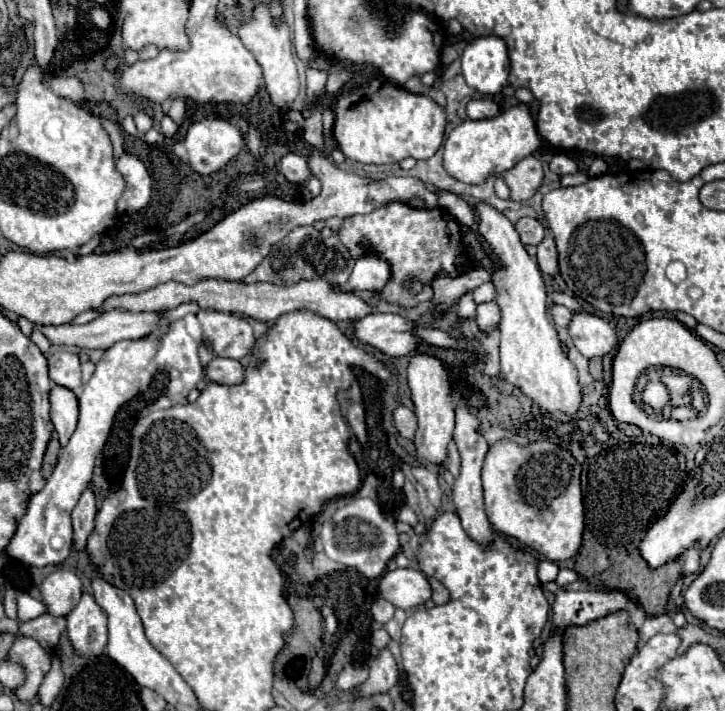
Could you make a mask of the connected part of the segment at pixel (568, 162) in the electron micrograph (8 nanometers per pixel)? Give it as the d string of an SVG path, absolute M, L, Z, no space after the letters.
M556 154L552 160L550 160L550 170L558 176L566 176L566 174L576 174L578 172L578 166L572 158L568 158L566 154Z

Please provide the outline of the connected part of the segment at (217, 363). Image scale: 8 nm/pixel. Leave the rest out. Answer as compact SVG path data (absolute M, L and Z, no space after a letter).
M214 358L208 364L206 376L208 376L208 380L218 382L218 384L228 384L228 386L242 384L244 366L238 360L232 360L232 358Z

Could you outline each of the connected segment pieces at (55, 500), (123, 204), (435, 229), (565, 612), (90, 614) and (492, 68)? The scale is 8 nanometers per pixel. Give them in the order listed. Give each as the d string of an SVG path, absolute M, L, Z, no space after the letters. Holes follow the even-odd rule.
M180 304L178 308L168 310L168 318L160 322L160 330L152 334L152 338L144 338L144 342L118 342L116 346L108 348L104 358L96 364L96 372L90 378L90 382L82 388L78 394L78 426L68 442L68 446L62 450L60 460L52 472L52 476L46 480L46 486L34 494L28 502L28 510L24 518L20 520L20 526L10 540L8 548L4 550L8 556L26 562L30 566L48 566L48 564L60 564L72 550L72 522L70 514L76 502L80 500L82 492L88 488L92 480L92 468L96 454L104 448L114 416L122 404L132 400L136 392L144 392L150 384L152 372L144 376L144 372L152 370L150 362L158 348L158 334L162 334L170 322L186 316L186 314L198 314L200 306L196 304Z
M122 154L116 160L116 166L124 174L124 180L126 180L126 190L124 190L122 198L118 200L118 212L134 214L150 202L152 178L150 178L146 166L142 164L142 160L132 154Z
M388 202L370 214L364 216L350 216L344 218L340 230L336 232L342 246L348 248L350 256L354 260L376 254L384 258L390 264L392 278L388 284L378 290L384 302L396 304L398 308L414 308L420 302L428 302L434 296L432 282L440 274L448 276L462 276L464 266L458 264L458 256L466 254L466 248L462 244L462 230L458 220L444 208L426 210L426 208L414 208L404 202ZM408 280L416 280L422 284L420 292L412 292L408 286Z
M546 582L542 588L556 594L556 602L552 606L552 632L564 632L570 626L586 626L588 622L618 610L626 610L638 630L646 619L644 610L640 606L632 606L624 594L604 594L596 590L566 592L556 582Z
M82 594L76 608L66 616L68 638L76 654L84 658L100 656L108 642L104 612L90 594Z
M476 38L462 54L466 84L484 96L498 94L508 84L510 60L502 38Z

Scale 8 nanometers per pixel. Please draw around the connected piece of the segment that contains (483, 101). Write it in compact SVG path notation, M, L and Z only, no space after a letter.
M478 98L470 100L466 106L466 114L470 120L484 120L484 118L494 118L498 114L498 104L490 98Z

